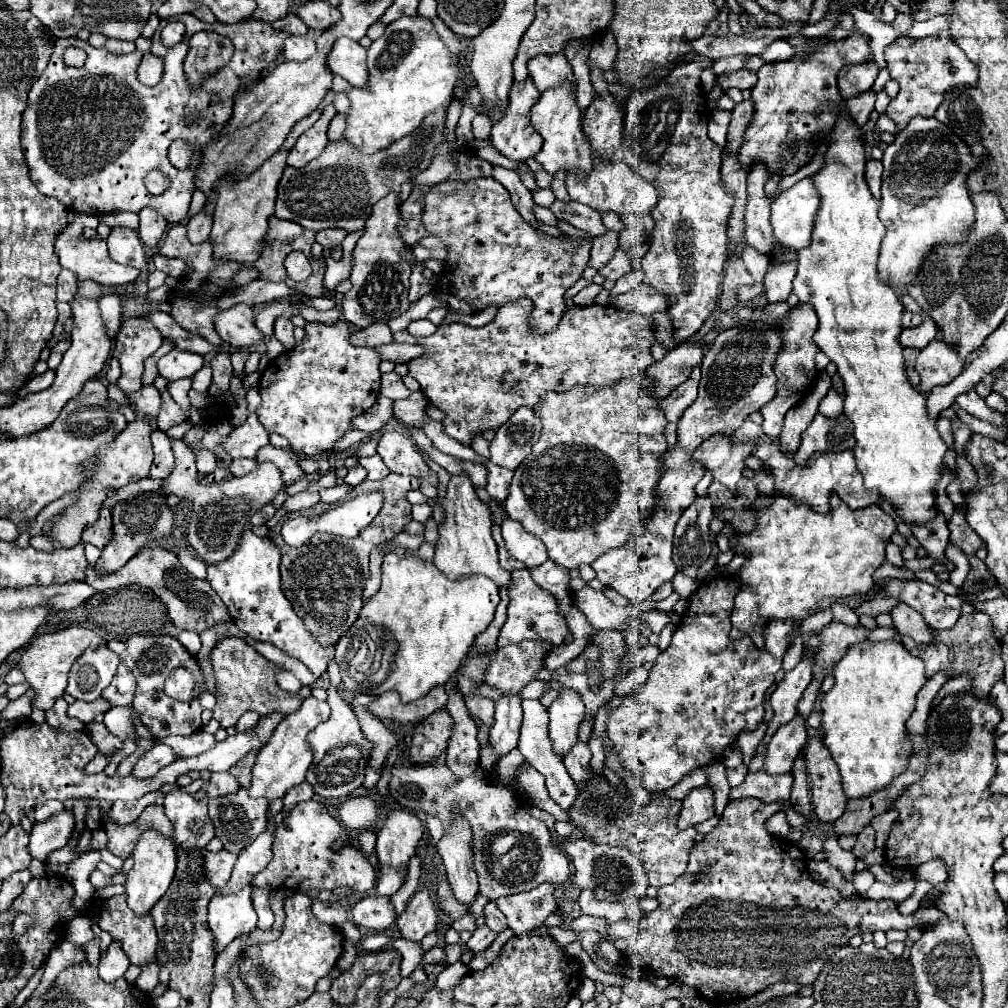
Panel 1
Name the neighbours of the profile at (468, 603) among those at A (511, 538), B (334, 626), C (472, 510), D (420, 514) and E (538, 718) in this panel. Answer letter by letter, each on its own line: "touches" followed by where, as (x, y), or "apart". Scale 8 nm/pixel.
A: apart
B: touches (351, 625)
C: touches (465, 574)
D: apart
E: apart

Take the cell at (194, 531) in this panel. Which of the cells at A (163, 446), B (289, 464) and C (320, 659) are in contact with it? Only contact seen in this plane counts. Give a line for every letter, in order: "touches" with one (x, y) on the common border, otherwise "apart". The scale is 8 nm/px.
A: touches (175, 458)
B: touches (277, 468)
C: touches (232, 552)

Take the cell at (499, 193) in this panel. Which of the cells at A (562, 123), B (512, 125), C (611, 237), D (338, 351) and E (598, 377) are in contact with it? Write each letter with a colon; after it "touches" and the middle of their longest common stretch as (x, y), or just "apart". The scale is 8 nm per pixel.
A: apart
B: apart
C: touches (589, 253)
D: apart
E: touches (530, 314)

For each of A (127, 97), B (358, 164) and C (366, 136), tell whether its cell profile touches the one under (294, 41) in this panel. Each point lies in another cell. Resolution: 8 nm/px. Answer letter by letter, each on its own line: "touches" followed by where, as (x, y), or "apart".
A: touches (283, 42)
B: apart
C: apart

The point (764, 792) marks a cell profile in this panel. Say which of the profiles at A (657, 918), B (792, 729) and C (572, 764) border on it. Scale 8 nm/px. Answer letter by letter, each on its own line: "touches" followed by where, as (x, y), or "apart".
A: touches (755, 798)
B: touches (775, 773)
C: apart

